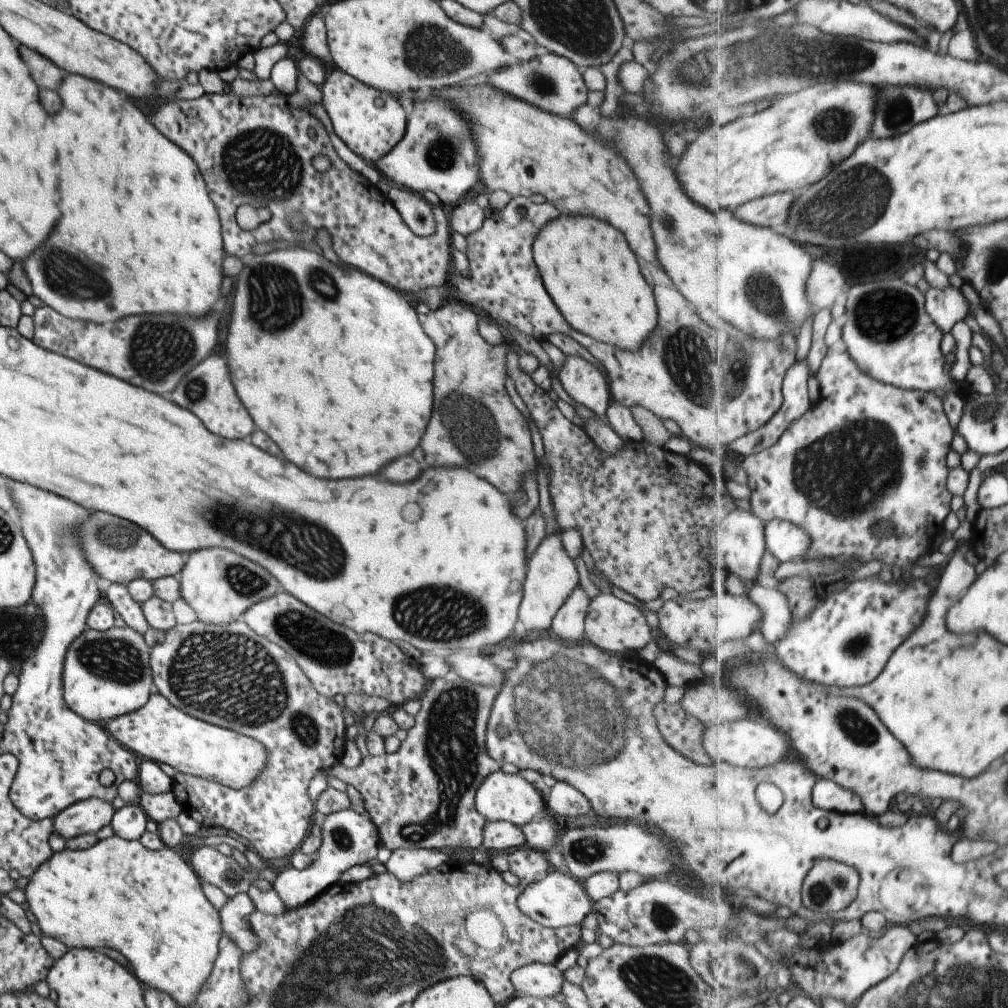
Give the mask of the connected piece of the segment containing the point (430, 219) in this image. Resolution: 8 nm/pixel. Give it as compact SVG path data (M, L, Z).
M390 180L388 183L390 183L390 190L386 197L400 212L406 226L420 237L432 236L436 232L433 205L424 197L420 198L418 193L402 190Z

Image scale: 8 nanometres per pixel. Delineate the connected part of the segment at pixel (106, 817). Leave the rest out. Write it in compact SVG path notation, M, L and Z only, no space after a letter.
M88 798L88 800L80 800L70 805L68 808L59 812L54 818L53 833L66 838L74 838L80 834L88 834L88 832L98 832L103 826L110 825L115 810L110 802L100 800L100 798Z

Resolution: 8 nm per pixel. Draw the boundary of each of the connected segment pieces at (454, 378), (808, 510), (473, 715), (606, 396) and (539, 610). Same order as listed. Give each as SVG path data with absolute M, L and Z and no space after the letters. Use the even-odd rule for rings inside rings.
M447 299L444 306L428 314L418 314L418 320L430 340L436 344L434 364L434 412L430 424L420 440L424 450L424 462L434 468L466 466L478 478L490 482L500 492L511 495L522 488L522 478L528 472L537 471L532 436L528 422L512 403L505 382L507 377L508 346L502 342L491 345L478 332L480 316L458 301Z
M828 350L828 354L822 362L822 366L816 375L820 382L821 398L814 403L808 414L800 416L794 424L783 434L772 448L755 453L744 459L737 459L730 468L737 469L742 478L746 479L752 490L752 497L747 505L758 518L766 522L774 519L784 519L804 528L814 538L812 550L804 556L804 560L832 558L837 562L847 562L850 559L859 560L866 564L872 560L881 561L886 567L900 566L904 574L908 574L910 566L918 567L917 561L925 555L933 552L936 537L946 528L946 520L952 512L953 492L950 492L949 478L951 468L949 466L949 454L952 452L952 444L956 438L954 424L946 412L944 400L939 392L911 391L900 388L862 372L859 362L848 352L842 350Z
M449 672L442 678L430 681L420 697L421 708L414 717L414 726L407 730L401 747L392 754L364 756L358 768L346 768L341 762L332 768L320 770L310 781L309 797L315 803L320 793L328 787L329 776L340 778L353 786L362 795L367 815L378 828L381 844L388 850L426 848L454 852L482 847L483 830L487 819L475 808L475 794L480 784L493 772L501 769L502 763L486 752L486 731L493 702L498 691L494 686L480 686Z
M566 355L557 378L571 398L584 404L610 426L606 418L606 409L612 400L609 381L594 364L578 356Z
M558 522L556 526L558 528L556 533L545 534L527 563L527 574L522 586L523 597L519 608L519 619L527 630L527 636L549 633L554 616L566 598L572 594L572 590L579 586L578 570L562 546L561 535L564 530L558 526Z

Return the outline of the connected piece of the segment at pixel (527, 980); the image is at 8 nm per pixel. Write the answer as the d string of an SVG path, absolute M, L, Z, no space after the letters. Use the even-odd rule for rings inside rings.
M538 962L519 966L510 975L516 994L538 998L556 996L562 990L564 979L556 965Z

